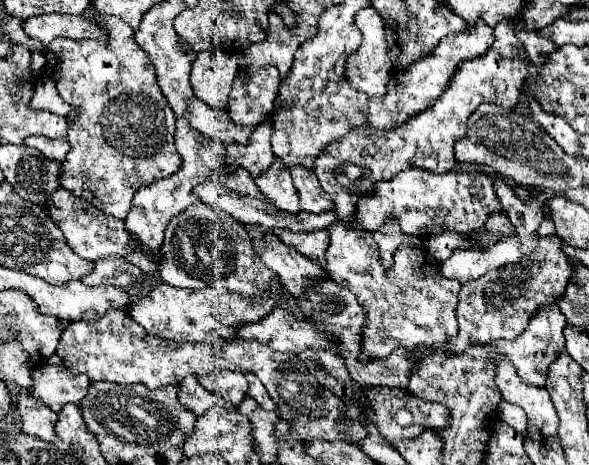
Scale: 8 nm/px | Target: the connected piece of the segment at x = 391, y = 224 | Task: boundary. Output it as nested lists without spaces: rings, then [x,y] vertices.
[[[389,220],[389,222],[383,224],[377,232],[373,232],[373,238],[375,238],[375,244],[379,246],[383,266],[391,266],[393,252],[397,250],[399,244],[403,244],[403,242],[421,242],[421,238],[403,234],[401,228],[399,228],[399,224],[397,224],[395,220]]]

